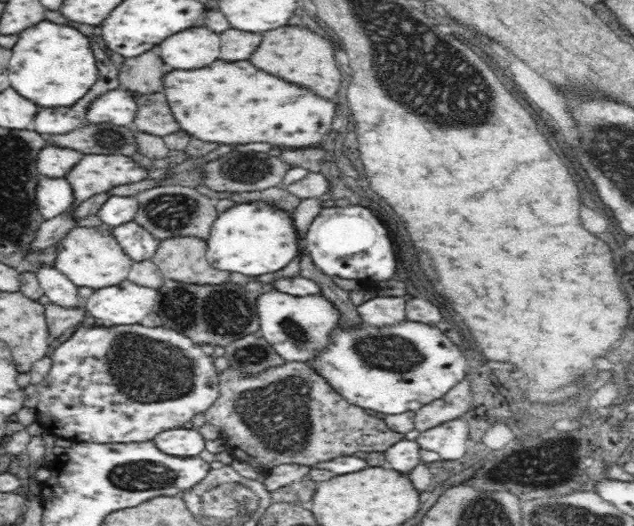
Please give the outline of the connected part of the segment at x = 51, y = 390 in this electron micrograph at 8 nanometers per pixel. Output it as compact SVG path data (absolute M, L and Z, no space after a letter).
M94 325L94 327L78 326L72 330L71 337L54 349L50 359L52 368L45 379L37 384L38 402L37 422L40 423L45 431L52 436L67 438L73 442L92 442L92 443L132 443L150 441L156 435L164 431L182 428L185 423L199 413L205 413L219 396L219 374L214 366L215 360L210 355L206 355L200 348L183 332L174 331L164 325L160 327L150 327L145 325L116 325L106 327Z

